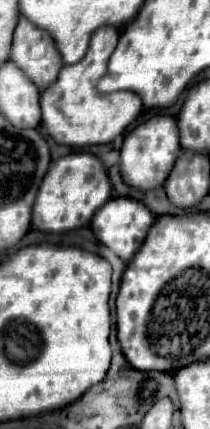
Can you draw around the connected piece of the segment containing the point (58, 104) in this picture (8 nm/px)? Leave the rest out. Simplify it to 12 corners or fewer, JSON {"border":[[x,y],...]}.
{"border":[[119,31],[87,55],[41,93],[43,127],[69,147],[115,141],[141,113],[133,91],[97,81]]}

